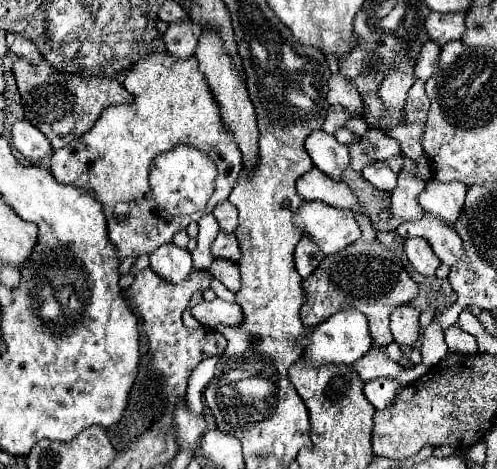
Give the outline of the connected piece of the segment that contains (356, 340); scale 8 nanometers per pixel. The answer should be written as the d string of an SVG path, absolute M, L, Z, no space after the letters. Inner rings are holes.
M348 310L348 312L336 312L330 316L324 324L318 324L312 328L312 334L308 338L304 358L310 360L312 364L330 364L330 362L342 362L342 364L354 364L362 360L370 348L374 346L374 340L368 332L368 320L362 312Z

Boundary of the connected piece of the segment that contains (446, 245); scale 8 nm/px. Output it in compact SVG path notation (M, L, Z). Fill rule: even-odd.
M424 214L420 220L410 220L398 226L396 230L402 238L414 238L422 236L430 242L434 254L448 266L454 266L454 262L462 260L462 240L456 234L456 230L436 218L434 214Z

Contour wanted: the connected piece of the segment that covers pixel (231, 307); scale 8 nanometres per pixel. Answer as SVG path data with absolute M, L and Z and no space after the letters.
M214 298L212 302L198 302L190 308L190 314L208 328L214 328L216 324L238 326L242 322L242 308L236 302L224 302L220 298Z

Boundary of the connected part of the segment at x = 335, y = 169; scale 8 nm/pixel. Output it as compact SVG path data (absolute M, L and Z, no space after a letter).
M316 130L306 138L306 152L310 154L314 166L334 180L338 180L342 170L348 168L348 146L340 144L324 130Z

